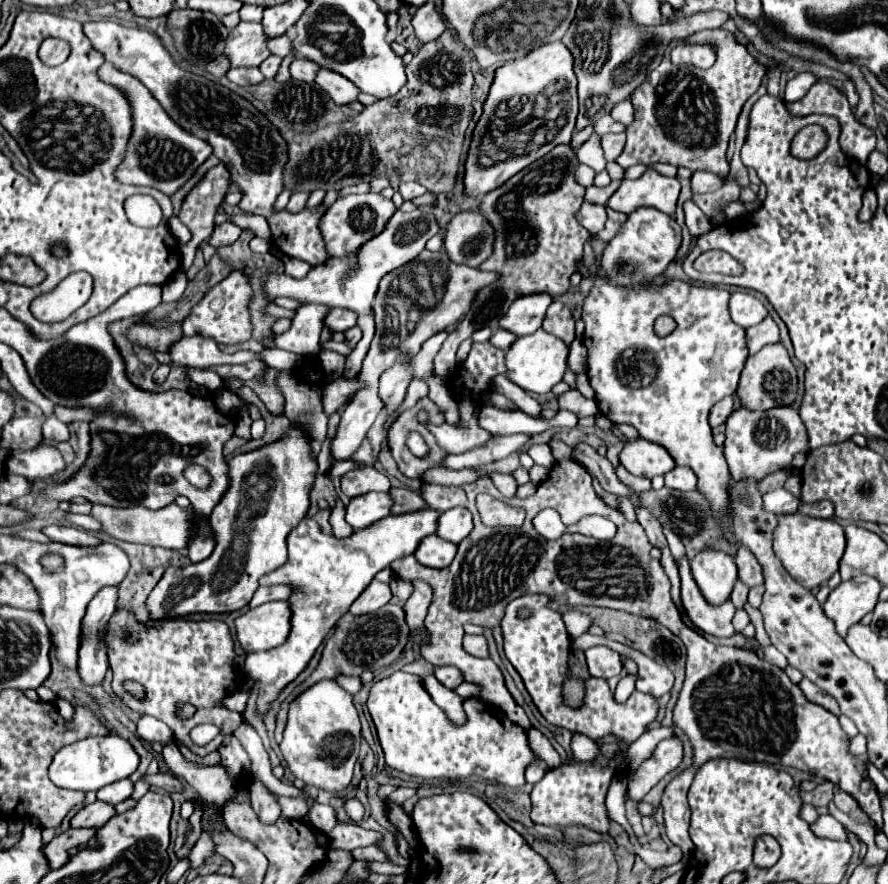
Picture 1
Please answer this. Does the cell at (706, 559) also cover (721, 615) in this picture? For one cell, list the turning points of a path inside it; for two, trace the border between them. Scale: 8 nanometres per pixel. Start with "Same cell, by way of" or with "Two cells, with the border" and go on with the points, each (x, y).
Two cells, with the border (690, 559), (690, 567), (695, 582), (699, 585), (705, 600), (708, 600), (711, 604), (719, 605), (729, 599)

